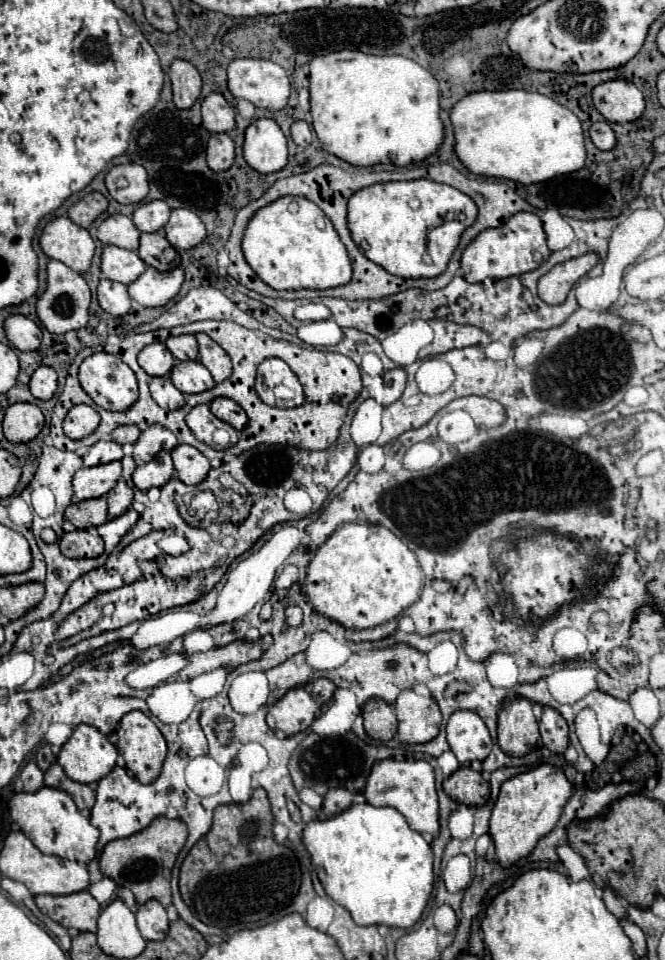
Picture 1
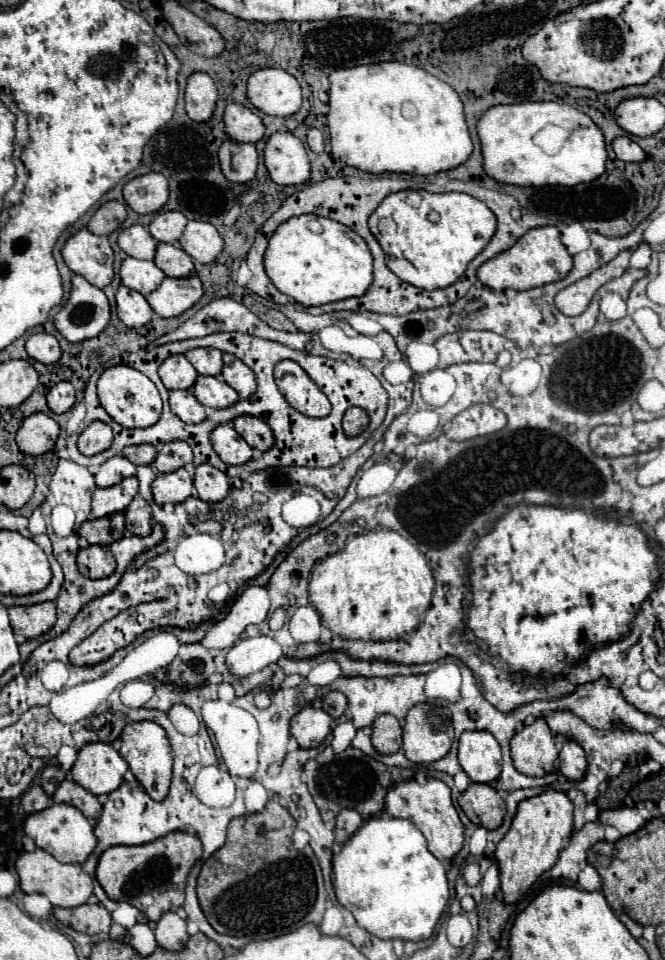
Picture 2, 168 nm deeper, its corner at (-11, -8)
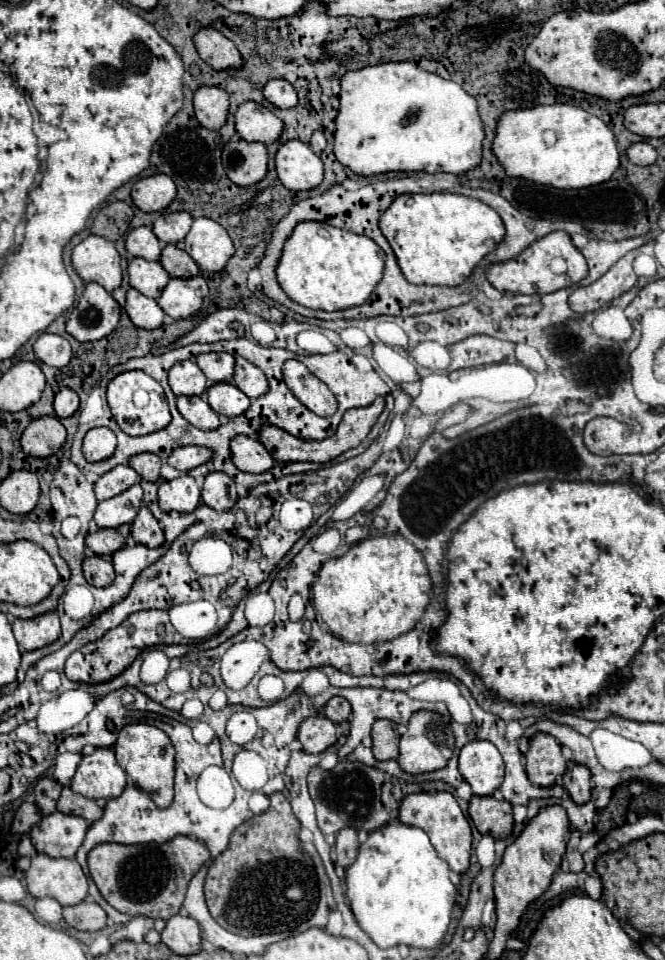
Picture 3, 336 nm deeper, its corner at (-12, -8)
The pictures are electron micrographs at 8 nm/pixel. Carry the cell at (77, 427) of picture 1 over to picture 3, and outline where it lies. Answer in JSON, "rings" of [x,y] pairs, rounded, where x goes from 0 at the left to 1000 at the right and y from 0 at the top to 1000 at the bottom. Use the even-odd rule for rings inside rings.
{"rings":[[[141,445],[126,455],[123,470],[135,482],[147,482],[168,476],[171,468],[174,468],[174,453],[162,445]]]}

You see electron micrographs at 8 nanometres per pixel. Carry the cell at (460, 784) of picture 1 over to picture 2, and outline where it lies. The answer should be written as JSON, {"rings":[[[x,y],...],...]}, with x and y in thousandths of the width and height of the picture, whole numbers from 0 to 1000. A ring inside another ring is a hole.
{"rings":[[[705,816],[687,834],[699,849],[729,864],[747,864],[762,845],[756,830],[732,816]]]}

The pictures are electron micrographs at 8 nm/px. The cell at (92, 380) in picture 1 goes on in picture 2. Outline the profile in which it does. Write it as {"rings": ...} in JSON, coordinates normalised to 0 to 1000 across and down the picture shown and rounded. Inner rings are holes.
{"rings":[[[173,380],[173,382],[158,384],[146,397],[146,411],[149,411],[152,424],[170,434],[170,439],[182,441],[191,447],[224,445],[236,441],[242,432],[242,424],[245,424],[239,407],[230,401],[230,397],[224,397],[215,389],[191,380]]]}

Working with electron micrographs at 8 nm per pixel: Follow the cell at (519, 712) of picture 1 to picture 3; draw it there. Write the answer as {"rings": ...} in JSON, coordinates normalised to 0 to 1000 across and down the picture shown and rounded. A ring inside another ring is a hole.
{"rings":[[[809,764],[800,768],[791,784],[794,811],[809,820],[830,820],[839,807],[848,807],[854,793],[830,766]]]}

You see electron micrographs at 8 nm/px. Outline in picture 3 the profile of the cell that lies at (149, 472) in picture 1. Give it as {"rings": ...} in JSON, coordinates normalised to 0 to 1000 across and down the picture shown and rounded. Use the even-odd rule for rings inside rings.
{"rings":[[[274,495],[259,501],[247,501],[238,509],[238,522],[244,532],[268,532],[268,534],[286,534],[301,526],[301,503],[286,497]]]}

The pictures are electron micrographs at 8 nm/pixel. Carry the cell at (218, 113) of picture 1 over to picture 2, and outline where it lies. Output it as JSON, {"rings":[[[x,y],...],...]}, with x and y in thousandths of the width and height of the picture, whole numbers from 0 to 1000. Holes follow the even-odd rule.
{"rings":[[[341,107],[338,116],[335,116],[335,128],[338,128],[338,139],[350,147],[386,149],[395,143],[392,124],[368,109]]]}

